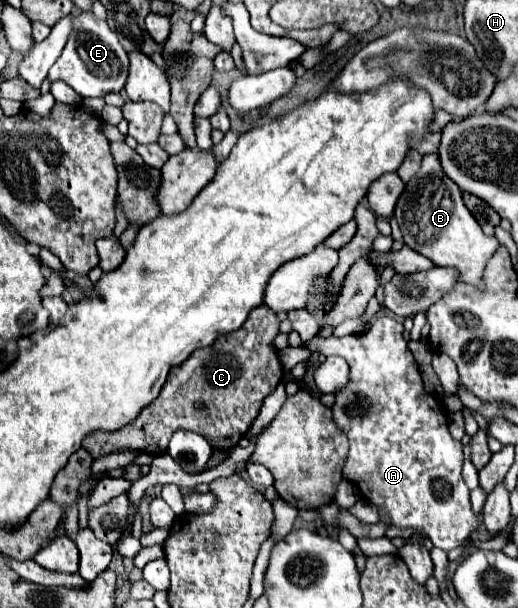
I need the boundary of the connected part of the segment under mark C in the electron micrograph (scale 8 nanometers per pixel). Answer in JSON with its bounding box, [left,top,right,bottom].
[83,305,283,459]

